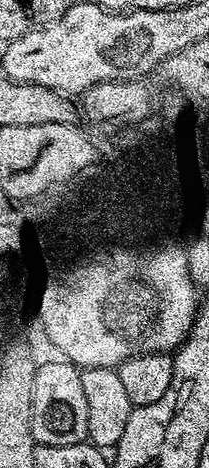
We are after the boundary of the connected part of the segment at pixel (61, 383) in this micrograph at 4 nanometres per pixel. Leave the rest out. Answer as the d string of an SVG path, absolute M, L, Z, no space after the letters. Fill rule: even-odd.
M44 361L37 367L34 380L34 399L31 408L31 434L35 443L44 446L63 446L87 441L88 399L84 396L82 370L73 362Z

